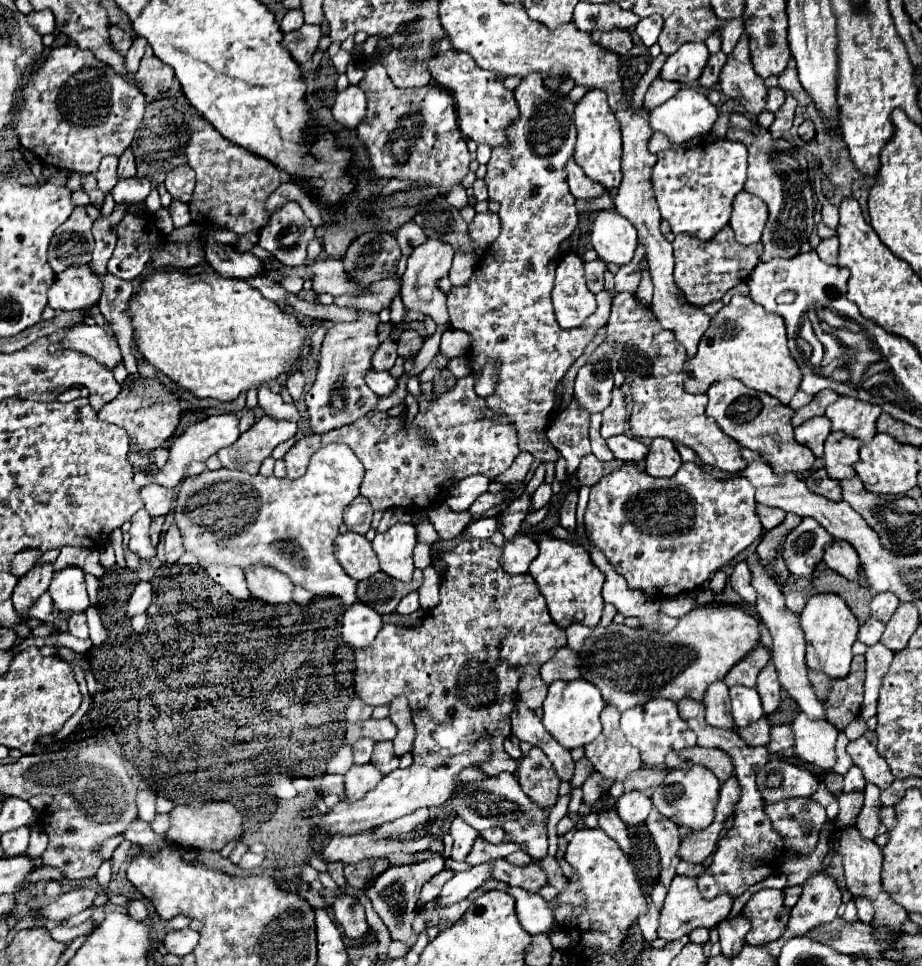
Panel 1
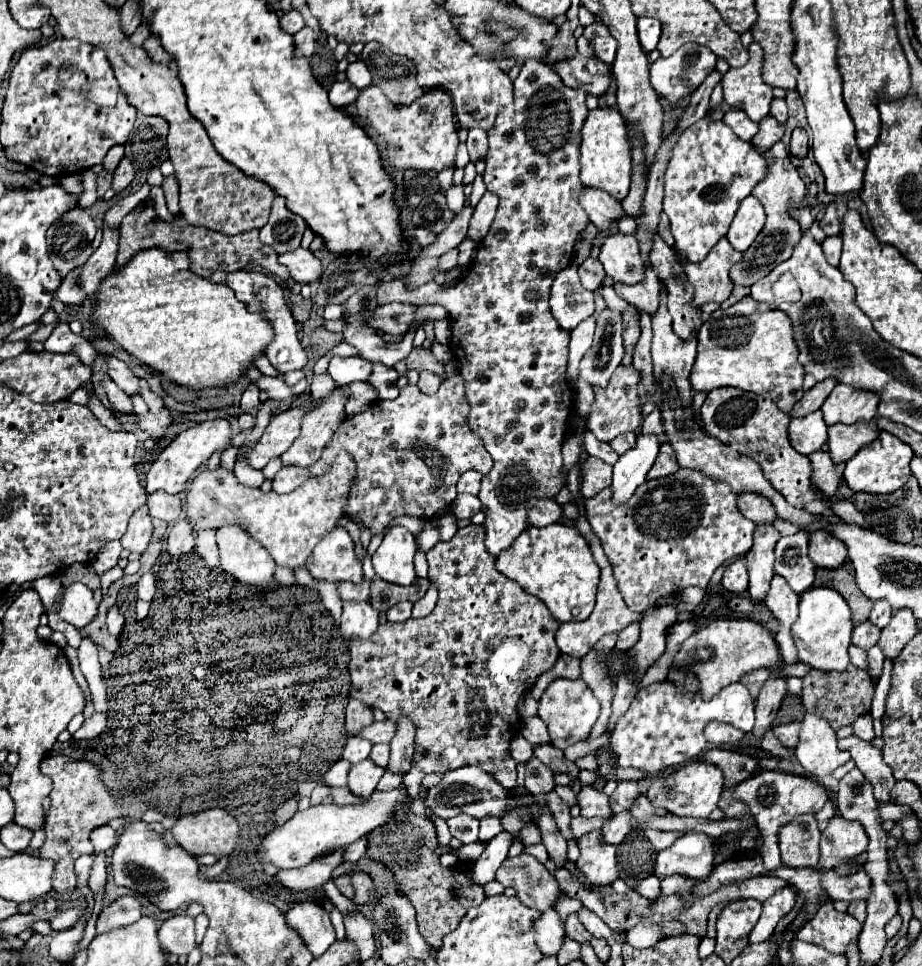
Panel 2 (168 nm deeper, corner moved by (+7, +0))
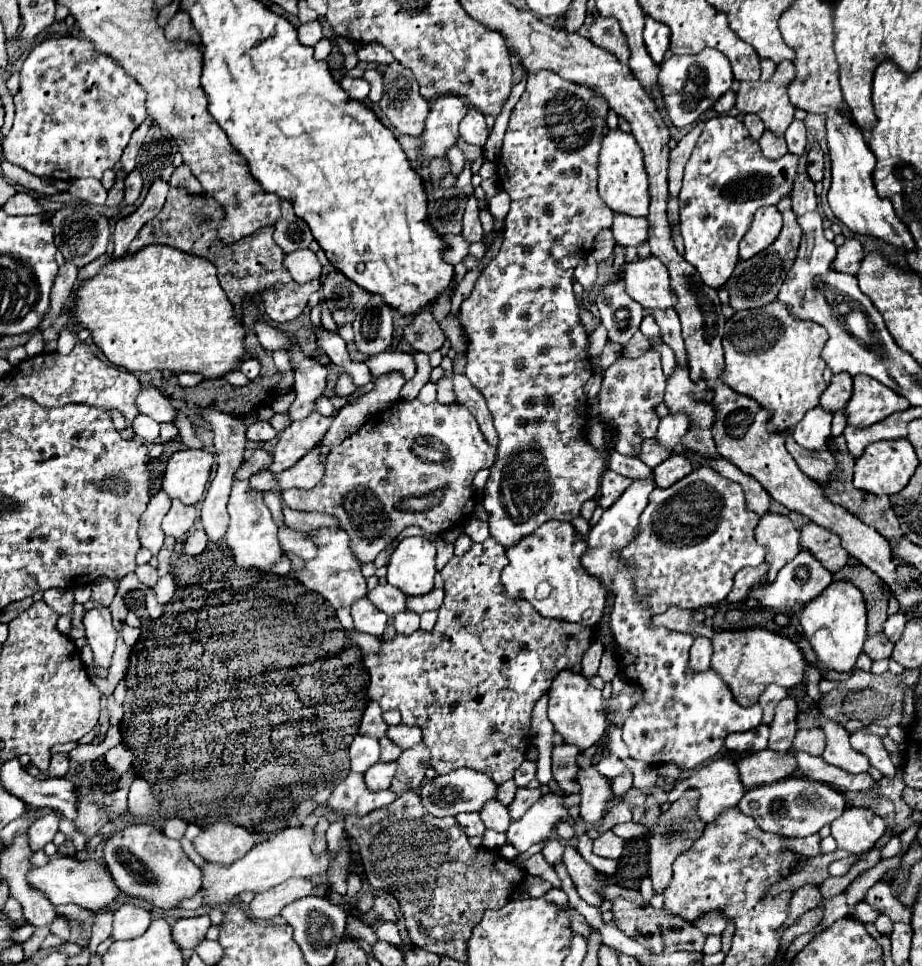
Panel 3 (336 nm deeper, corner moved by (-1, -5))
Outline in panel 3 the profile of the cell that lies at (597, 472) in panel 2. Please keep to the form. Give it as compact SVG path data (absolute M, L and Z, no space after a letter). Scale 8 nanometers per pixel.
M605 470L603 478L601 478L601 490L599 490L599 506L601 508L609 508L629 486L633 480L613 472L613 470Z

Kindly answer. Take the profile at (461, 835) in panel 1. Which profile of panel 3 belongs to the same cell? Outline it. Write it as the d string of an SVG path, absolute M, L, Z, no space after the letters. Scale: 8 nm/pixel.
M471 812L471 814L457 814L455 818L457 818L459 826L463 828L463 832L465 832L467 836L483 836L485 824L481 822L481 818L479 818L477 812Z

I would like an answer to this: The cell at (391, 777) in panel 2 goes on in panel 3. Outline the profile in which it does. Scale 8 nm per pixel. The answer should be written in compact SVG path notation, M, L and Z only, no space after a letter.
M351 772L345 780L341 780L335 788L331 798L327 800L327 806L335 812L343 812L345 816L355 814L355 816L365 816L377 808L389 806L397 796L389 790L383 790L381 794L371 794L367 790L365 780L361 774Z

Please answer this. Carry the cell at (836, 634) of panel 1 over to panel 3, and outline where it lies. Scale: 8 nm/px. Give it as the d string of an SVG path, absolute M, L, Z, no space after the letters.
M845 580L831 582L821 596L817 596L813 602L807 602L805 608L801 610L801 626L819 658L819 664L835 672L853 670L855 660L861 654L863 642L867 638L865 624L867 624L867 610L863 592L855 584Z

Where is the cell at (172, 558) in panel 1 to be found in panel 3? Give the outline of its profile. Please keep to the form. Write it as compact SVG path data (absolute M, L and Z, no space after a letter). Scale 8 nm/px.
M197 530L185 540L183 550L187 554L191 554L191 556L197 556L197 554L201 554L205 550L205 546L207 546L207 534L203 530Z

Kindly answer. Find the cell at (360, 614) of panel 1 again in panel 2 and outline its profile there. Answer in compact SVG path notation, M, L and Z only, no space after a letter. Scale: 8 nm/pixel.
M367 601L343 603L339 631L345 639L369 639L379 627L379 613Z

